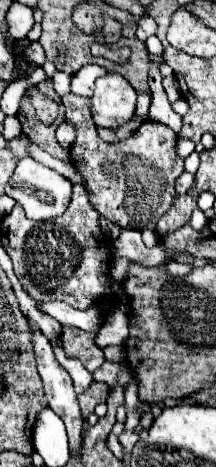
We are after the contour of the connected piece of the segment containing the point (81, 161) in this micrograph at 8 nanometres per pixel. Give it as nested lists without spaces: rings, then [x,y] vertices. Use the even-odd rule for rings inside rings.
[[[69,92],[61,100],[67,110],[67,122],[77,130],[71,146],[71,164],[85,178],[93,208],[121,230],[155,230],[157,220],[171,208],[177,196],[175,180],[183,174],[183,160],[175,152],[177,138],[173,132],[159,122],[147,120],[127,140],[109,144],[97,134],[89,112],[89,98]]]

